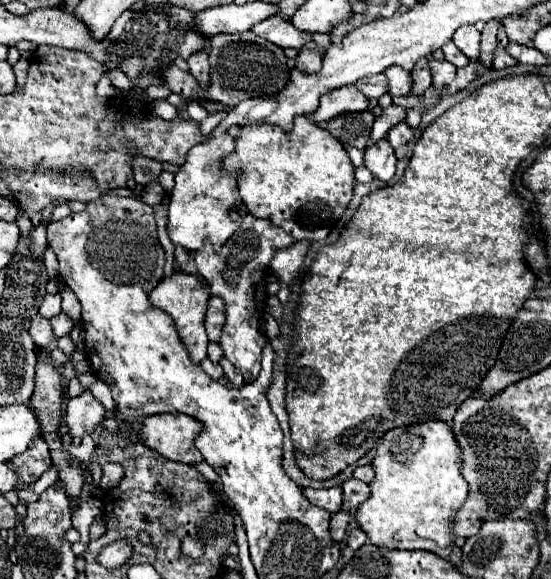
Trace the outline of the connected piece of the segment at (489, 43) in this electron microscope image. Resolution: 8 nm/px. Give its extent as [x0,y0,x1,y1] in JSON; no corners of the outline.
[480,20,500,68]

